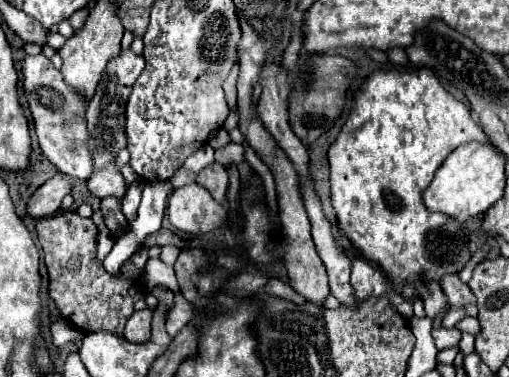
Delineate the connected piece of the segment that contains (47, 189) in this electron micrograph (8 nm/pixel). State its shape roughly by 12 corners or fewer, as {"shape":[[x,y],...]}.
{"shape":[[54,175],[28,199],[26,213],[50,217],[72,183]]}

